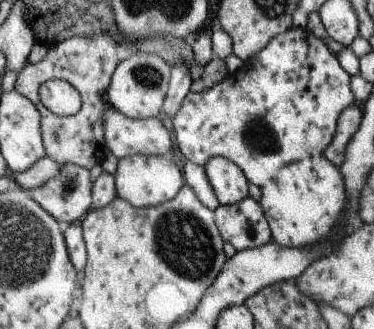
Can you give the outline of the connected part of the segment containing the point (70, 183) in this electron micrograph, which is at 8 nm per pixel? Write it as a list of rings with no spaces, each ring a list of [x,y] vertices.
[[[59,165],[59,174],[29,191],[29,196],[57,223],[77,223],[91,210],[91,178],[85,168]]]

